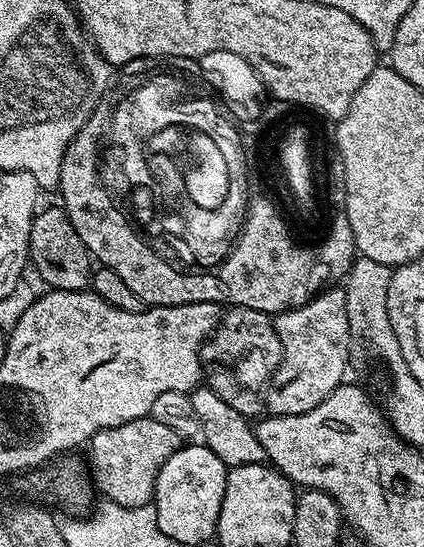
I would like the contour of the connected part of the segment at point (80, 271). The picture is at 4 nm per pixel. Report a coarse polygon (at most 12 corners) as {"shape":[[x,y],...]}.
{"shape":[[42,206],[31,267],[54,291],[84,291],[91,256],[65,208]]}

